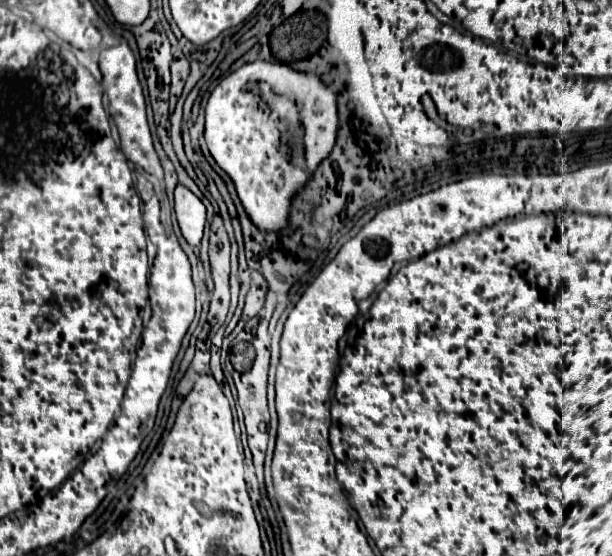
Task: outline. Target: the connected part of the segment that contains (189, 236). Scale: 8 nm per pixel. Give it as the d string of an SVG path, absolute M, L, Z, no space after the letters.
M182 183L176 185L174 191L174 211L176 219L180 223L184 239L196 247L202 239L204 225L206 225L206 207L204 203Z

